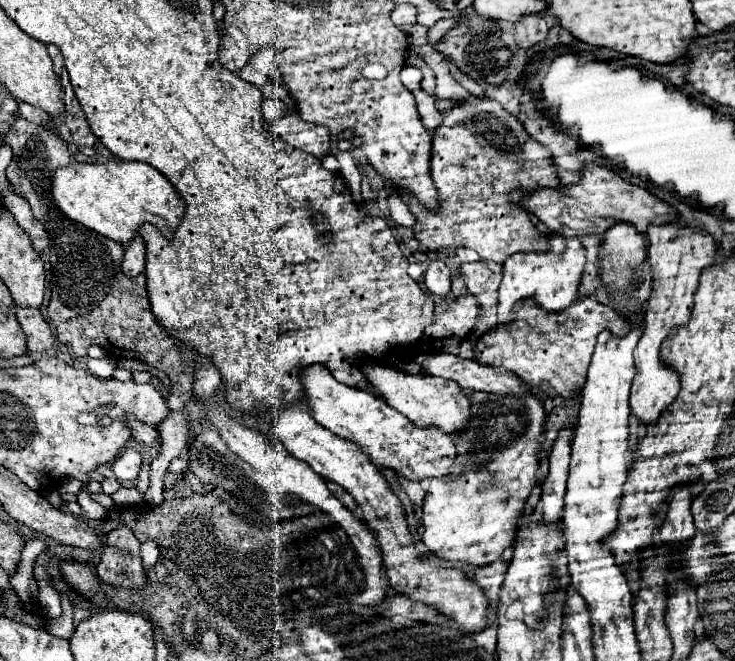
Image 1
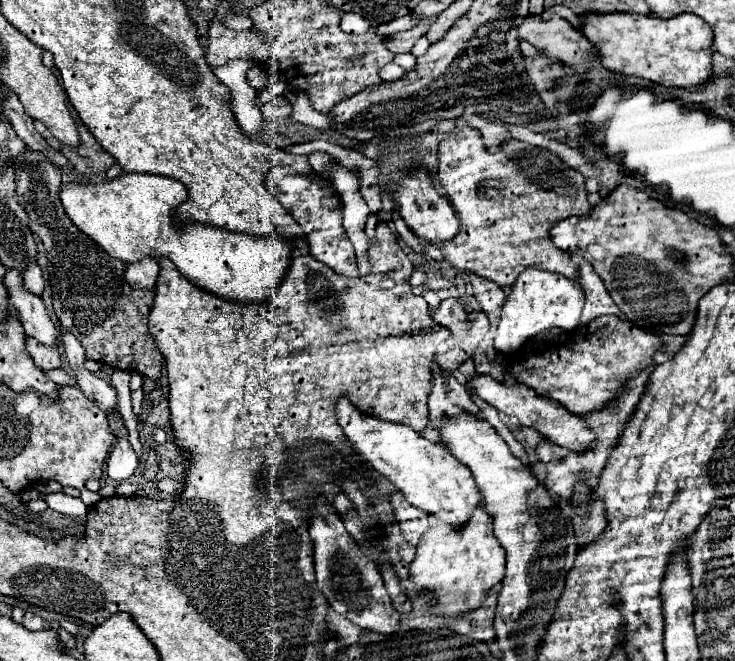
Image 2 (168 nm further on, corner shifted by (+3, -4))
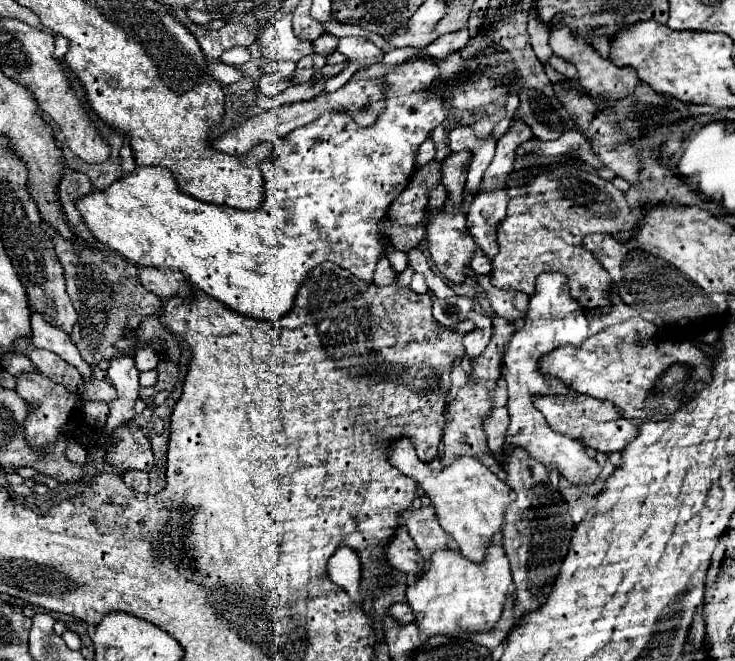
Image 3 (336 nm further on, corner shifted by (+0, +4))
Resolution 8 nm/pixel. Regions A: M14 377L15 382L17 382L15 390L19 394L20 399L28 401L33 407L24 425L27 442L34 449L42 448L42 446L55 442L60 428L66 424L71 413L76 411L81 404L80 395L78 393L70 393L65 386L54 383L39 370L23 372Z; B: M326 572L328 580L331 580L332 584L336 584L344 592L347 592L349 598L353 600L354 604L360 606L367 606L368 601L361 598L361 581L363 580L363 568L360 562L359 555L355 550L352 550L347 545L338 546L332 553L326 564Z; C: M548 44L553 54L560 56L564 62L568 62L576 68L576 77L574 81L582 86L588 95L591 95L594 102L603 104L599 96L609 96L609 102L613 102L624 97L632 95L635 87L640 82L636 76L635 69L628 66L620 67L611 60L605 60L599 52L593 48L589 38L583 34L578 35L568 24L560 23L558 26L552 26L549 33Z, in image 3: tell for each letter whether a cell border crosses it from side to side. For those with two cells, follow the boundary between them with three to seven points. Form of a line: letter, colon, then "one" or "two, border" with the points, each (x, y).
A: one
B: one
C: one

